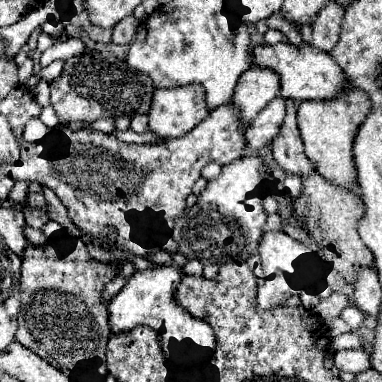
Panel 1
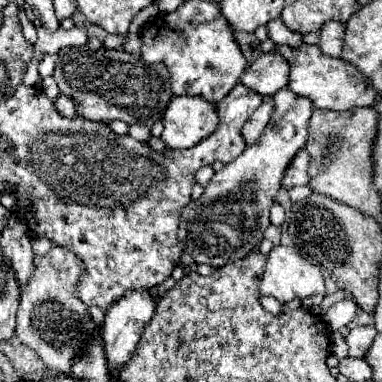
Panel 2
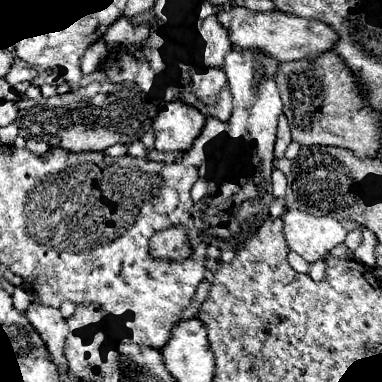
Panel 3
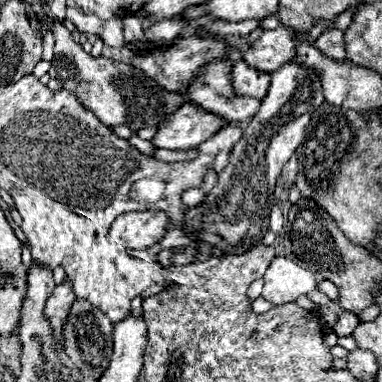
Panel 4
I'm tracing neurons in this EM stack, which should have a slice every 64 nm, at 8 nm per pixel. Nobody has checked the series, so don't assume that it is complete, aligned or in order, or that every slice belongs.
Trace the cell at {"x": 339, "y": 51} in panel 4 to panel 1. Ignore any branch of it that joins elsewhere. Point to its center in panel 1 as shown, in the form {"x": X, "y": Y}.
{"x": 326, "y": 32}

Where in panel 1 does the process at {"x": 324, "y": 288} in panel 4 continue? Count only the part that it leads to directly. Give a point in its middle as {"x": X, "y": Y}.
{"x": 351, "y": 315}

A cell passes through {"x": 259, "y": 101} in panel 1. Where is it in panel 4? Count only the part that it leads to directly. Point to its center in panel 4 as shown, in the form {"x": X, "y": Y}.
{"x": 274, "y": 47}

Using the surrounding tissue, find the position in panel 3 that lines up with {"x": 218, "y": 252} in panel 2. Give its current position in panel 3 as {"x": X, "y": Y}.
{"x": 235, "y": 237}

